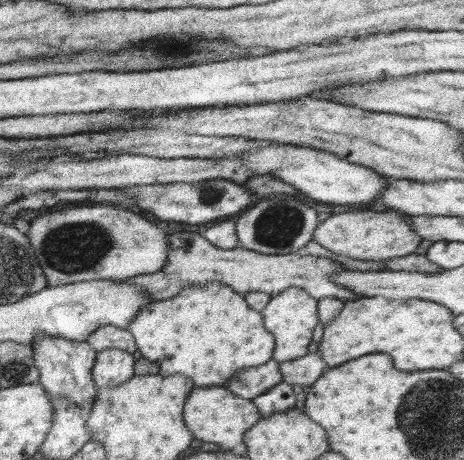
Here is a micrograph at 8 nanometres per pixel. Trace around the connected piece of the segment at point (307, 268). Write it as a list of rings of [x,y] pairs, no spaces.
[[[195,232],[169,234],[167,243],[169,243],[169,256],[160,271],[135,275],[123,280],[127,284],[140,286],[142,290],[148,292],[152,300],[167,300],[177,296],[177,293],[185,287],[210,282],[223,283],[241,294],[245,294],[247,291],[257,291],[267,293],[271,297],[289,287],[302,288],[317,300],[333,297],[346,303],[365,297],[332,281],[330,276],[333,273],[351,270],[343,268],[329,258],[311,256],[305,252],[267,255],[246,250],[240,246],[225,250],[213,246],[211,242],[203,238],[201,233],[195,234]]]

